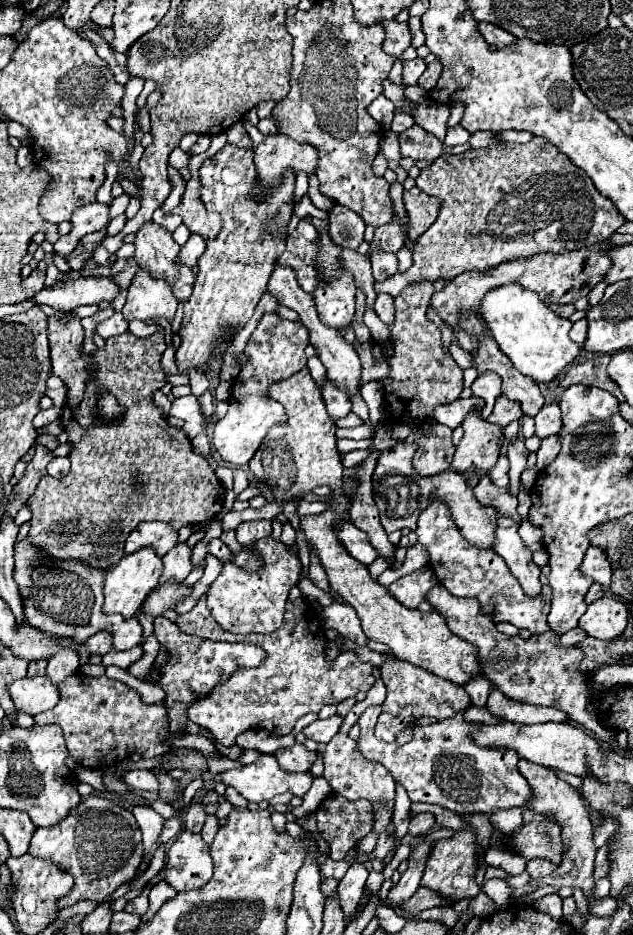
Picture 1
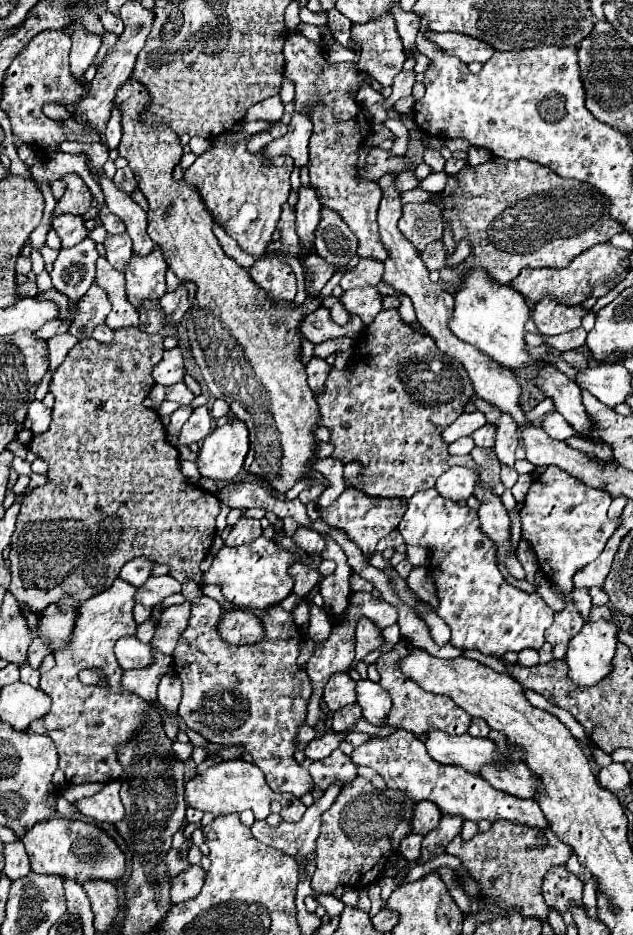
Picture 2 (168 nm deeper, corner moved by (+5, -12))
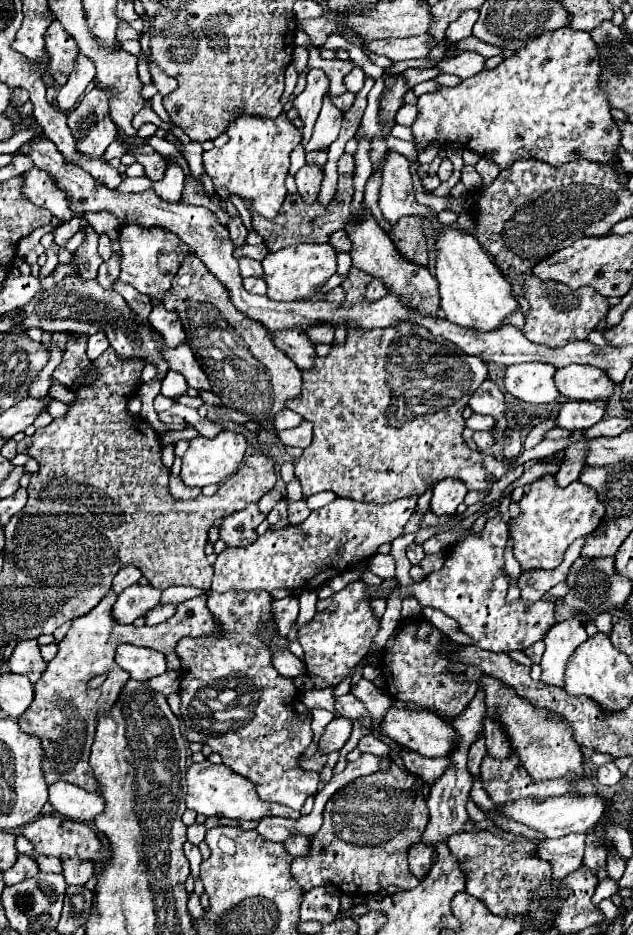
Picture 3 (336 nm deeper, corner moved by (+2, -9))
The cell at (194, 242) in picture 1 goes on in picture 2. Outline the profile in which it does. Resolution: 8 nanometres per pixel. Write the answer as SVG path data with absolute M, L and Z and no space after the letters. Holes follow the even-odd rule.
M178 287L172 295L164 295L160 299L160 307L166 313L166 317L170 317L170 321L174 321L176 325L182 321L184 313L190 307L190 299L188 299L188 291L184 287Z

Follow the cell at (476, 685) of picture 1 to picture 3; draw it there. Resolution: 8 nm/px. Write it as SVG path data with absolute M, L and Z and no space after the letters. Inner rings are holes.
M479 734L477 740L473 742L473 746L469 748L469 762L467 762L467 770L471 776L477 776L479 774L479 768L481 768L481 762L487 754L487 748L485 748L485 736Z

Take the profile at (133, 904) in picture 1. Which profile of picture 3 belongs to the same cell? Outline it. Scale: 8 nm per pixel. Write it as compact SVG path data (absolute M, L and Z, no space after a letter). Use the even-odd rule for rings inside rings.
M61 858L61 862L63 862L63 876L67 884L85 886L87 880L95 876L93 862L83 862L79 858Z

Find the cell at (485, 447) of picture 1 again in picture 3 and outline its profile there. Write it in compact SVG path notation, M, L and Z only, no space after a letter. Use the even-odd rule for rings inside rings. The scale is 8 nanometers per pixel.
M443 478L433 486L433 498L431 498L431 510L441 514L453 514L457 506L463 502L467 494L467 486L463 482L457 482L457 478Z

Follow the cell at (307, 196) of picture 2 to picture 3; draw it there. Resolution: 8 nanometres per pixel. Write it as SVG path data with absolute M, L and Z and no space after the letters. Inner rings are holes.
M305 164L295 174L295 180L297 180L297 188L299 188L299 194L301 194L303 202L305 204L317 202L317 196L319 196L319 190L321 190L321 180L323 180L323 168Z

